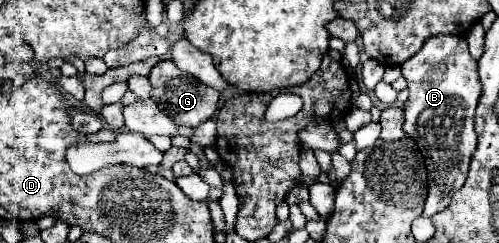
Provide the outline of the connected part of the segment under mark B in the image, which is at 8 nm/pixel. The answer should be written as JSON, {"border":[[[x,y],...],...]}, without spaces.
{"border":[[[439,35],[429,37],[419,53],[401,63],[401,71],[409,87],[403,131],[415,139],[425,157],[429,195],[423,217],[429,217],[429,201],[451,201],[451,195],[463,187],[469,159],[477,147],[477,135],[473,129],[475,107],[481,95],[477,61],[469,55],[465,37]]]}

